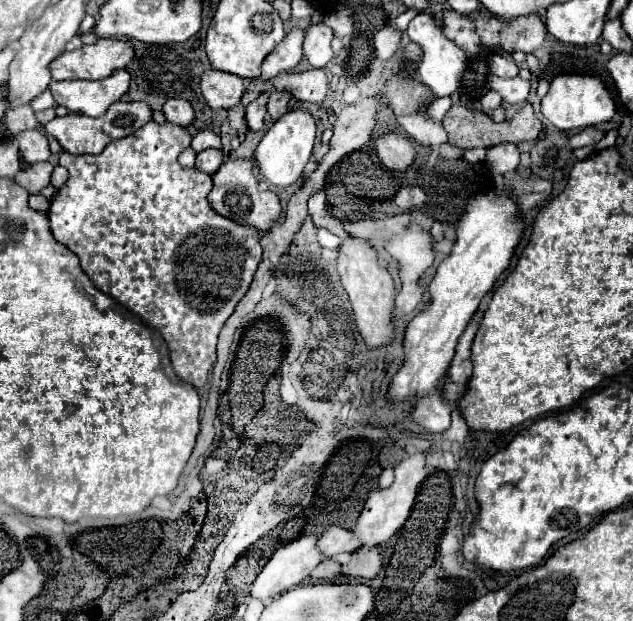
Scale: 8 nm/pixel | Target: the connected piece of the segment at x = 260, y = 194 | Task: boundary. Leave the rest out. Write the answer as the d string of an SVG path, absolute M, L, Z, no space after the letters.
M233 160L221 164L221 168L213 174L213 190L209 192L209 202L217 214L253 226L259 230L259 234L269 232L281 214L279 198L275 192L259 188L257 178L253 176L253 164L249 160Z

